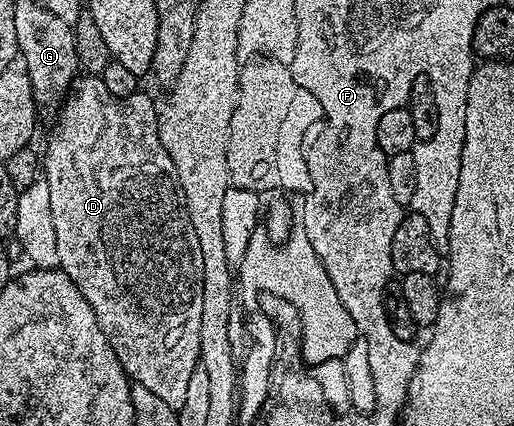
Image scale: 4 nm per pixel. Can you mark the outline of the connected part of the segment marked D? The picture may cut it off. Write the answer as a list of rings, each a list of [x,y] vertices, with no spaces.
[[[82,75],[74,83],[71,95],[60,105],[56,113],[57,125],[45,144],[43,152],[43,178],[49,187],[51,198],[51,218],[55,221],[55,244],[59,254],[59,267],[62,272],[69,275],[79,286],[83,298],[91,302],[95,310],[95,318],[99,318],[99,330],[107,334],[107,342],[111,342],[111,350],[115,350],[115,358],[123,366],[130,381],[139,386],[147,386],[151,394],[163,398],[167,406],[178,408],[183,406],[183,397],[187,395],[187,385],[191,374],[199,367],[201,362],[201,326],[203,312],[203,286],[205,285],[205,267],[203,258],[205,251],[201,248],[203,237],[195,234],[195,226],[189,217],[185,191],[179,182],[179,174],[175,170],[175,162],[163,150],[163,142],[159,138],[159,108],[153,105],[151,97],[145,90],[139,90],[127,98],[115,98],[107,86],[103,86],[100,76]]]

